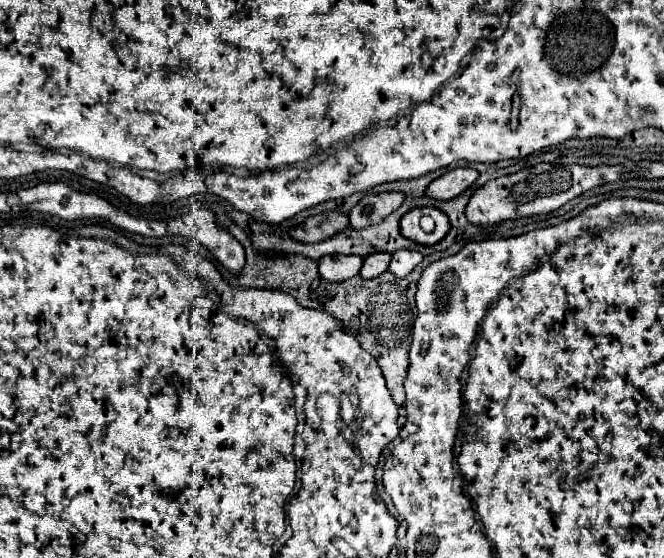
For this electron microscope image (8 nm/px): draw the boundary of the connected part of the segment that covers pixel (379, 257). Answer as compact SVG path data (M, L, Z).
M373 253L373 255L367 255L365 261L363 261L363 267L361 267L359 275L361 275L363 279L379 277L381 273L387 271L389 261L391 261L391 255L389 255L389 253Z

